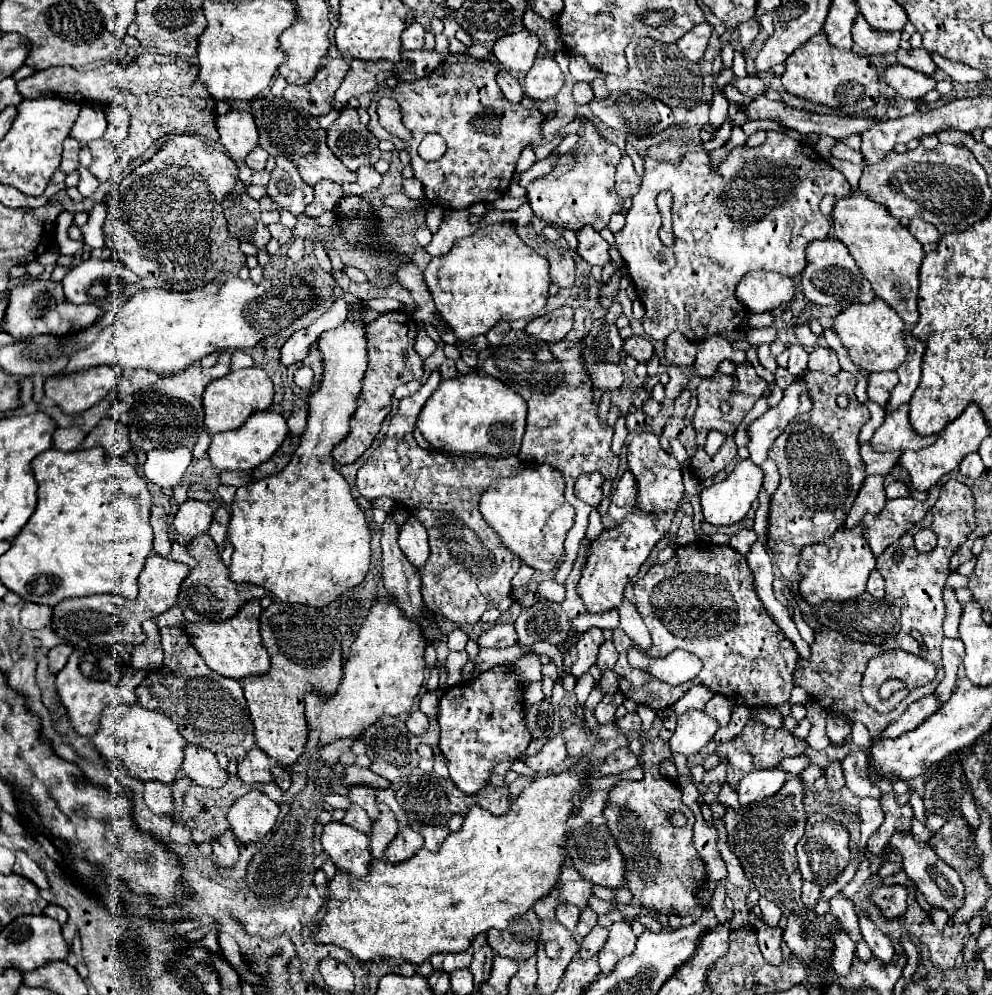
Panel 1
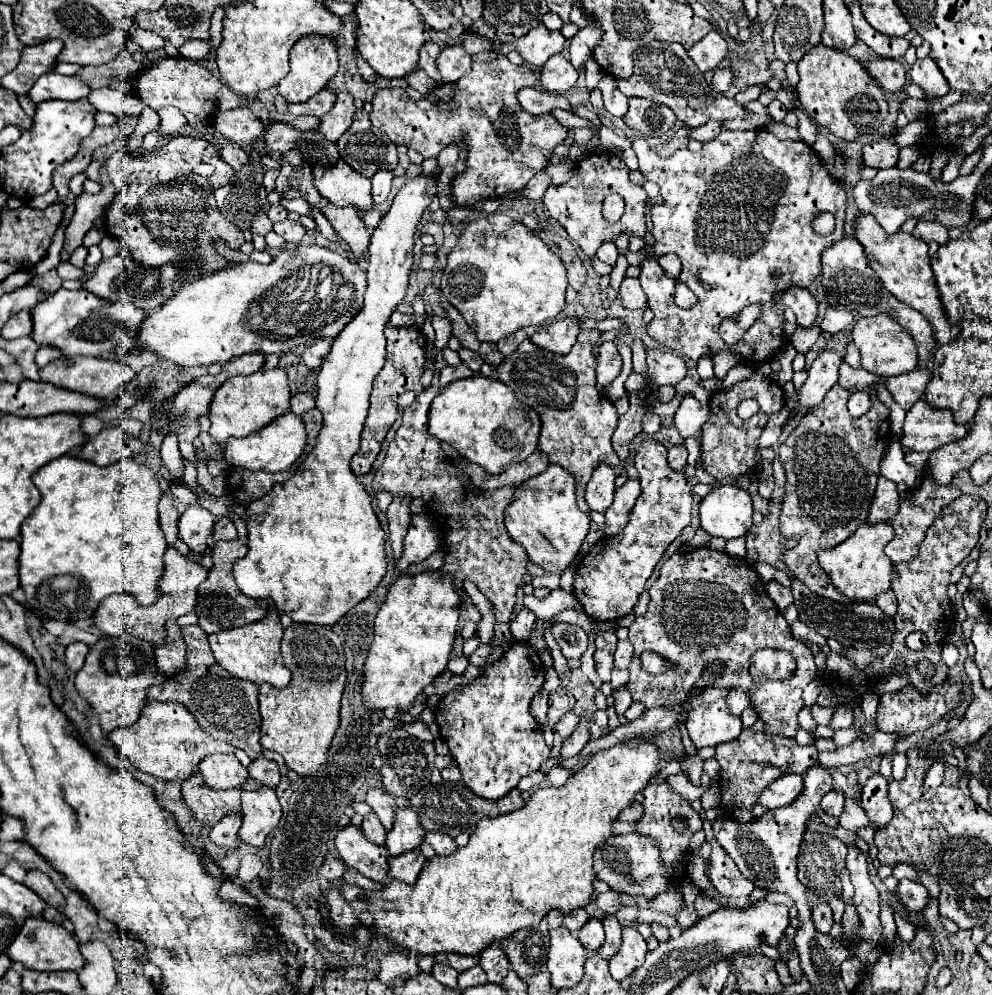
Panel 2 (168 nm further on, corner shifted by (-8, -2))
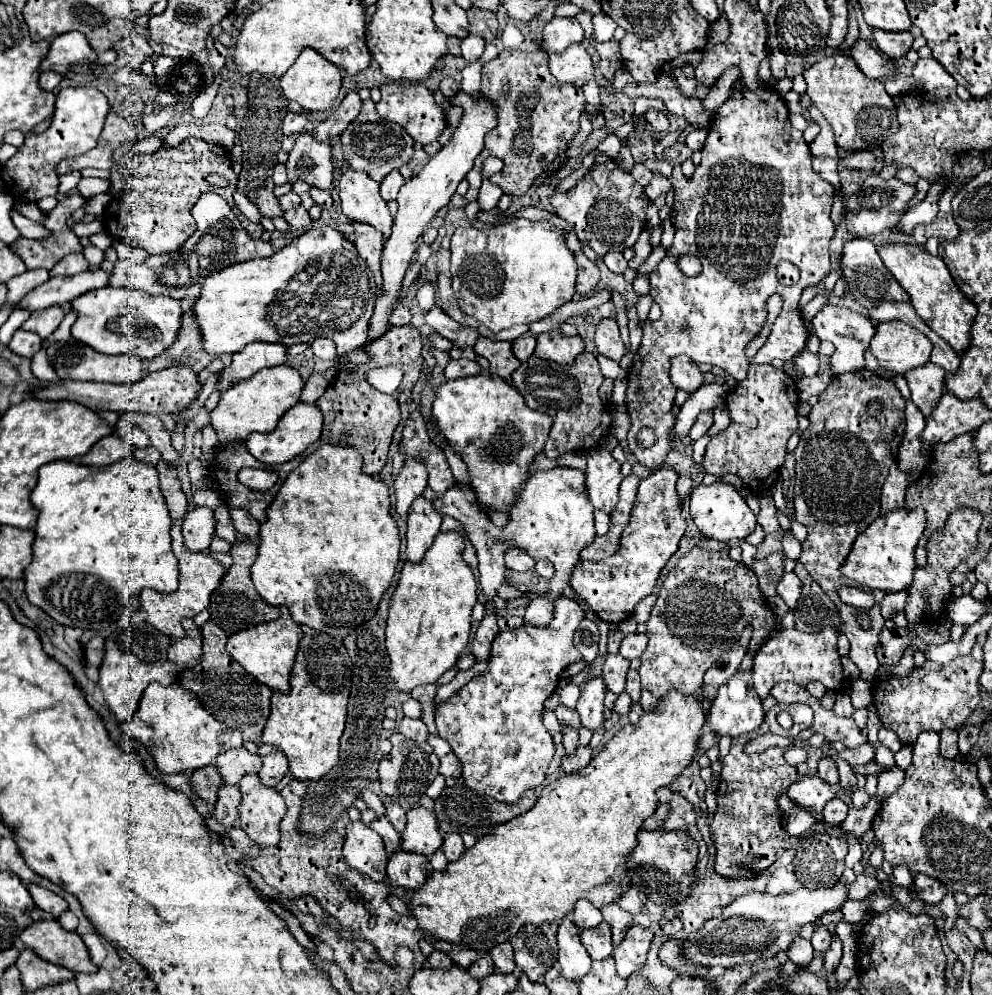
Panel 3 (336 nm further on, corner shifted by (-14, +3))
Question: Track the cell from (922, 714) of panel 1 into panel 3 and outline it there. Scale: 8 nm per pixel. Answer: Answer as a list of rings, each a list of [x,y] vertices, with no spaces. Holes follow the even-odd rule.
[[[870,741],[862,743],[862,745],[856,747],[856,749],[844,749],[844,751],[840,753],[840,757],[842,757],[848,765],[852,765],[852,767],[866,765],[868,761],[874,759],[874,755],[876,755],[876,747],[874,747]]]

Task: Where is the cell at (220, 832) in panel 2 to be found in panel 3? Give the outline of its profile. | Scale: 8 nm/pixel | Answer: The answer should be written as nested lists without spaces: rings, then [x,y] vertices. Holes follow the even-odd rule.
[[[222,785],[218,791],[218,803],[216,803],[216,819],[224,827],[234,827],[238,821],[238,807],[240,807],[240,789],[238,785]]]

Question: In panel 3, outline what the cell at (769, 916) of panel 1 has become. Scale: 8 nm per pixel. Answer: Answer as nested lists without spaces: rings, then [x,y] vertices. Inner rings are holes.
[[[834,885],[830,889],[798,889],[794,893],[748,893],[726,905],[718,917],[712,917],[704,925],[704,941],[684,941],[680,943],[682,957],[692,965],[700,967],[732,967],[740,963],[754,963],[758,959],[774,957],[778,951],[788,951],[792,939],[800,933],[798,929],[806,923],[814,923],[826,911],[838,911],[846,901],[848,889],[844,885]]]

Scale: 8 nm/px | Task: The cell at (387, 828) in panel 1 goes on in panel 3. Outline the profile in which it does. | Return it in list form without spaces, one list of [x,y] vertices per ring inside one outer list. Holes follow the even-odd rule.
[[[414,807],[408,811],[408,823],[402,833],[402,851],[414,851],[430,857],[442,845],[442,835],[436,827],[436,817],[430,809]]]

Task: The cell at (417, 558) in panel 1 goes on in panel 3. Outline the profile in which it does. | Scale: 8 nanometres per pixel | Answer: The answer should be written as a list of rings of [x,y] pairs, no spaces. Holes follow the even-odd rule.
[[[418,497],[414,501],[414,505],[410,507],[408,513],[408,533],[406,533],[406,559],[410,563],[418,563],[422,561],[424,553],[430,549],[430,545],[434,543],[434,537],[440,533],[440,525],[442,525],[442,515],[432,507],[432,501],[426,501],[424,497]]]

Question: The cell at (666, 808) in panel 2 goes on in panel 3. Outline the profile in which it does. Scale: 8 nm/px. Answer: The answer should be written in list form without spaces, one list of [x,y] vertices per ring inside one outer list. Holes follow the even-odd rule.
[[[672,793],[672,799],[670,799],[670,813],[668,817],[664,819],[664,825],[660,827],[662,831],[672,831],[672,829],[682,829],[686,831],[688,825],[696,823],[696,811],[694,811],[694,805],[680,793]]]

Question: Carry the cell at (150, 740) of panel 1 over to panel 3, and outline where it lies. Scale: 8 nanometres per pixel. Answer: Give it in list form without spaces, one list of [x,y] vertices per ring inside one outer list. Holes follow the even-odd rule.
[[[176,683],[170,687],[150,685],[142,695],[136,715],[128,723],[124,723],[124,729],[130,737],[134,737],[150,751],[158,771],[162,773],[194,771],[214,763],[214,757],[218,753],[242,747],[242,735],[238,731],[228,729],[226,725],[210,717],[210,713],[202,709],[194,693],[182,689]]]

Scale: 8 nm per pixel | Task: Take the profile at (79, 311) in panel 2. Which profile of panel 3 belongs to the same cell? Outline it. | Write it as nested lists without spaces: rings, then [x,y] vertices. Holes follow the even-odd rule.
[[[102,287],[88,291],[70,301],[70,309],[78,319],[72,325],[72,337],[96,349],[98,353],[120,355],[132,353],[140,359],[152,359],[168,349],[180,329],[180,301],[170,297],[152,297],[136,289]]]

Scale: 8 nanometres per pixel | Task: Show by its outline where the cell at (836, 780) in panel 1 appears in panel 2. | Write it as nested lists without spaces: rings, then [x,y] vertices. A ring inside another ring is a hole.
[[[830,790],[828,794],[824,794],[820,806],[828,816],[838,818],[842,814],[842,808],[844,808],[844,794],[840,790]]]

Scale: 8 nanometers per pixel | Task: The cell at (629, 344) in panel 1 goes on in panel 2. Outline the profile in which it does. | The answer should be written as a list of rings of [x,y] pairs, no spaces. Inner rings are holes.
[[[660,348],[648,350],[648,382],[656,386],[676,386],[686,376],[684,366],[686,364],[678,354]]]

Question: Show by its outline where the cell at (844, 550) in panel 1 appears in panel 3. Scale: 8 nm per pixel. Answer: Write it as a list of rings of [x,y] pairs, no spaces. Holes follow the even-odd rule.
[[[896,509],[886,515],[880,515],[852,545],[846,561],[842,563],[840,571],[844,577],[880,591],[904,591],[912,583],[914,575],[914,547],[926,529],[924,509]]]

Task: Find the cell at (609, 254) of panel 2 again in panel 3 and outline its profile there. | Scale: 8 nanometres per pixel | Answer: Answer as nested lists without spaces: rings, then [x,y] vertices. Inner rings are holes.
[[[610,251],[610,253],[606,253],[606,255],[604,255],[604,263],[606,263],[608,269],[614,271],[614,273],[622,273],[622,271],[626,269],[626,259],[624,259],[624,255],[622,255],[620,251]]]

